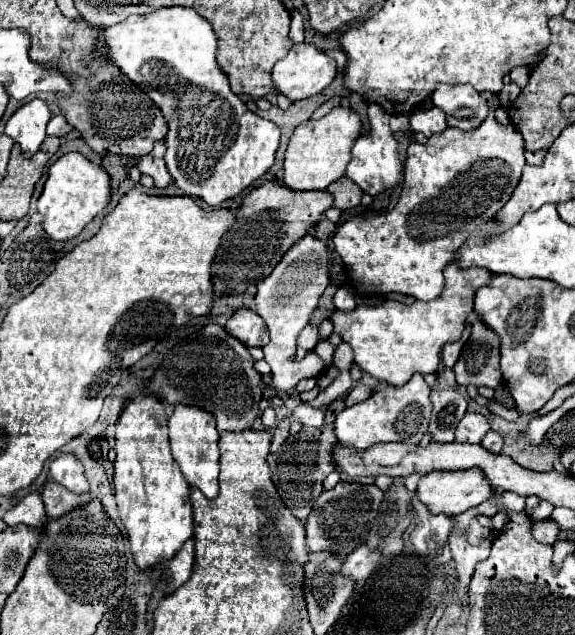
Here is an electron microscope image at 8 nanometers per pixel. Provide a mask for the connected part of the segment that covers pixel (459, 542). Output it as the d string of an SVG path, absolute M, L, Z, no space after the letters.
M490 528L490 533L482 540L479 546L472 546L467 541L467 533L451 533L451 537L449 537L449 547L451 547L451 553L453 553L453 563L455 563L455 571L457 571L457 587L455 587L455 591L457 591L457 597L459 597L459 603L461 605L467 605L469 603L469 599L467 599L467 589L469 589L469 579L471 579L471 575L473 575L473 571L475 571L475 565L479 563L479 561L483 561L483 559L487 559L489 557L489 553L491 550L491 542L489 540L489 537L491 535L492 529Z

